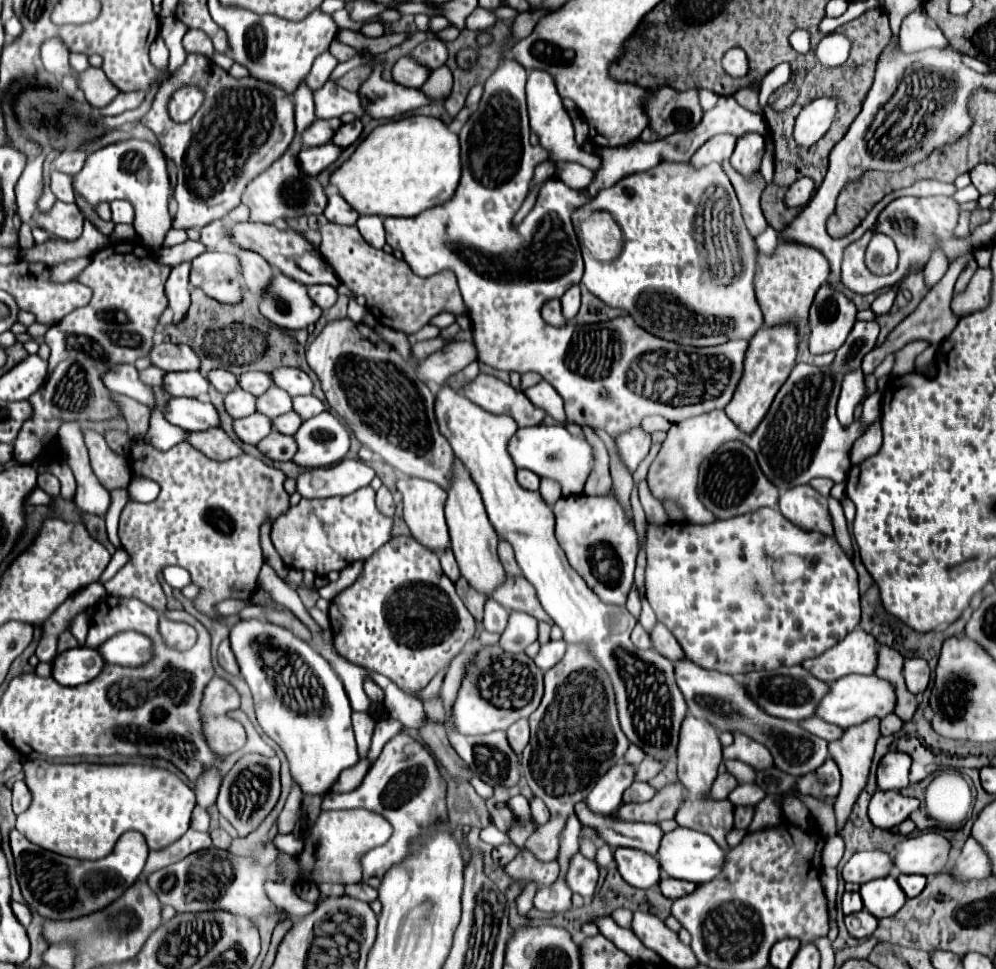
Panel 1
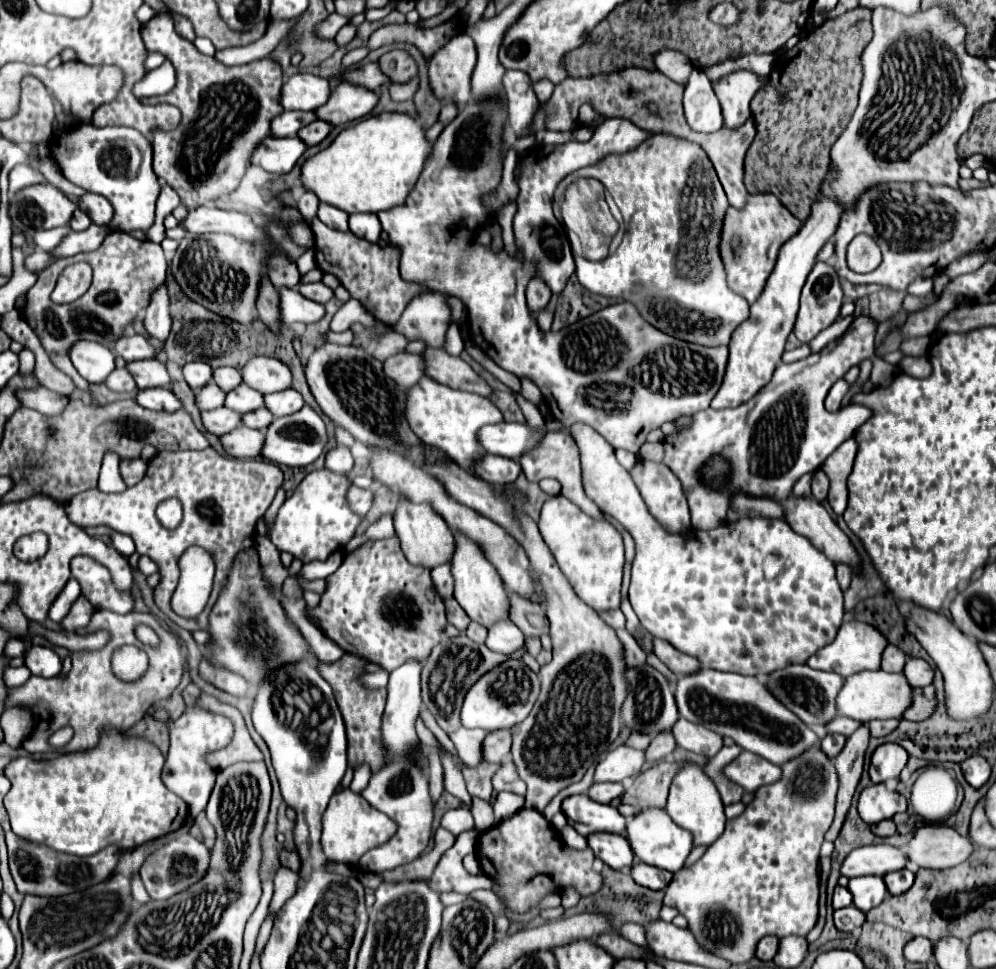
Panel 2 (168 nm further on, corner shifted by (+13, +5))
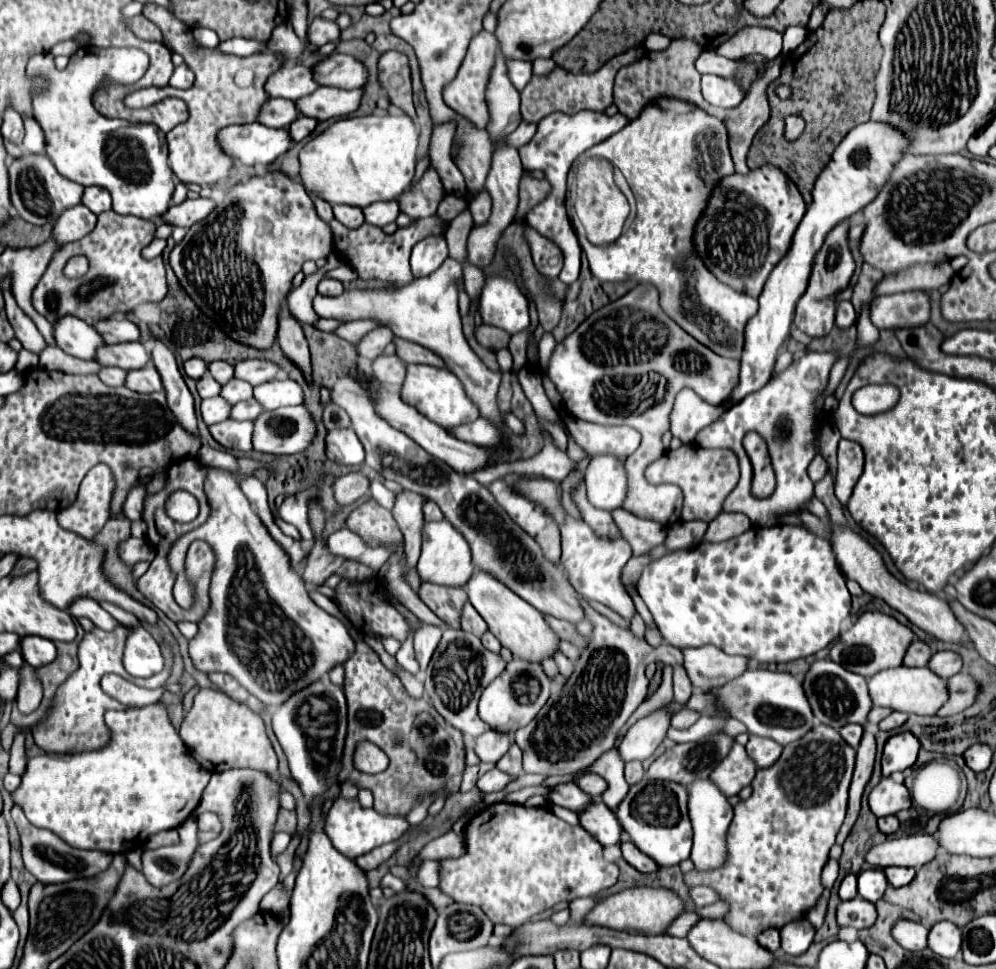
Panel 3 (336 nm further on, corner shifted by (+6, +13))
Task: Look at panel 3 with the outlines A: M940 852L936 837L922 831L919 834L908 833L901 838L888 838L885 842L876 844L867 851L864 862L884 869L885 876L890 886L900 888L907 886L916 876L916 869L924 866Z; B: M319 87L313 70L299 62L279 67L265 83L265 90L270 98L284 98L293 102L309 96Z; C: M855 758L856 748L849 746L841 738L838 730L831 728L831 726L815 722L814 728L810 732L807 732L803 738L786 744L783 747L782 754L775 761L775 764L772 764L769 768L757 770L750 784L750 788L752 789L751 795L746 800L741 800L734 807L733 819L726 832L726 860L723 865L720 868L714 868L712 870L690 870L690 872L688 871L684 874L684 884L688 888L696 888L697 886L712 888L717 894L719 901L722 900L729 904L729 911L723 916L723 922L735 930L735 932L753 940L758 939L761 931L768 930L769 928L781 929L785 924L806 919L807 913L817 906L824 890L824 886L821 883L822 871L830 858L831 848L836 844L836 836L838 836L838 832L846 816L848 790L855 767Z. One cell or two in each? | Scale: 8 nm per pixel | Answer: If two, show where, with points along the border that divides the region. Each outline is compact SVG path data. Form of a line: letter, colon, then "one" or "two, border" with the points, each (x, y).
A: two, border (916, 868), (890, 865), (884, 869)
B: one
C: one

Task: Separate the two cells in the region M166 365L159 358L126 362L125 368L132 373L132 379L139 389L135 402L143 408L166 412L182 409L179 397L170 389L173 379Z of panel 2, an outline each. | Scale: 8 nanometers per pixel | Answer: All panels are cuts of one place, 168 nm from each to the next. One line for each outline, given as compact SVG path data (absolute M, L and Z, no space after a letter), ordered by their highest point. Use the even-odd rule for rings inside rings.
M159 358L126 362L125 368L132 373L138 389L170 386L173 379L169 376L166 362Z
M170 386L139 389L135 402L149 410L176 412L182 409L179 397L171 391Z

